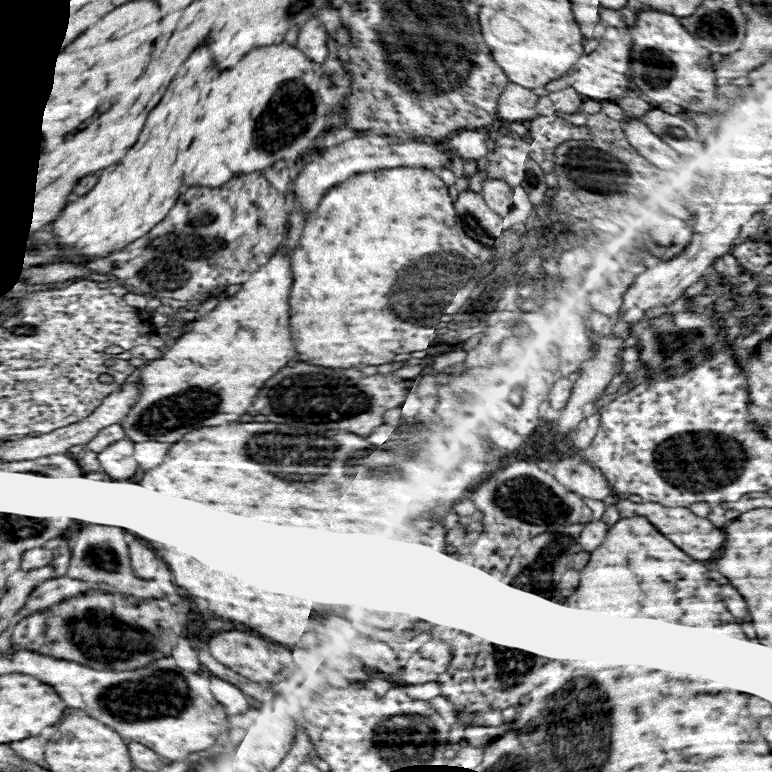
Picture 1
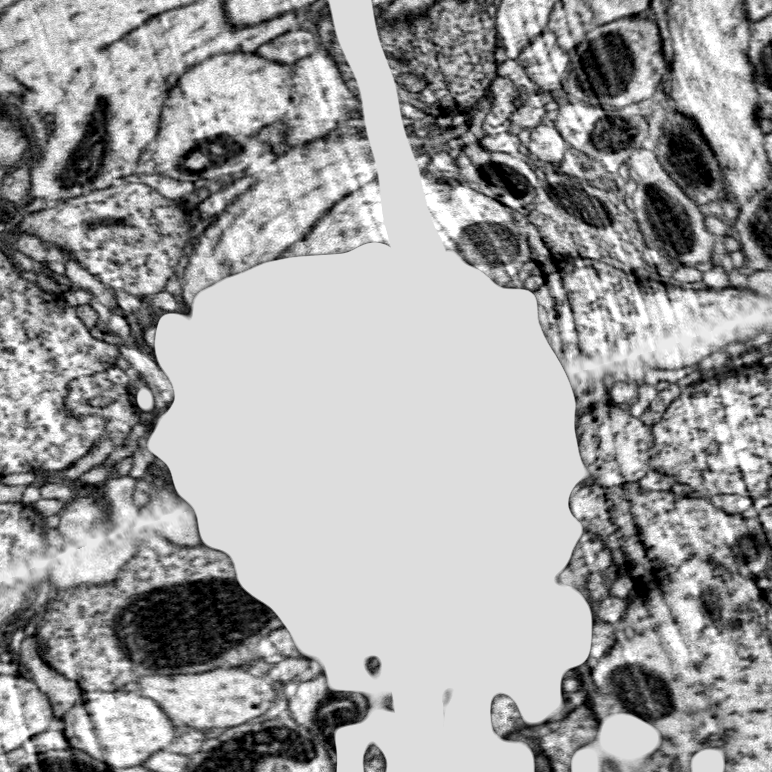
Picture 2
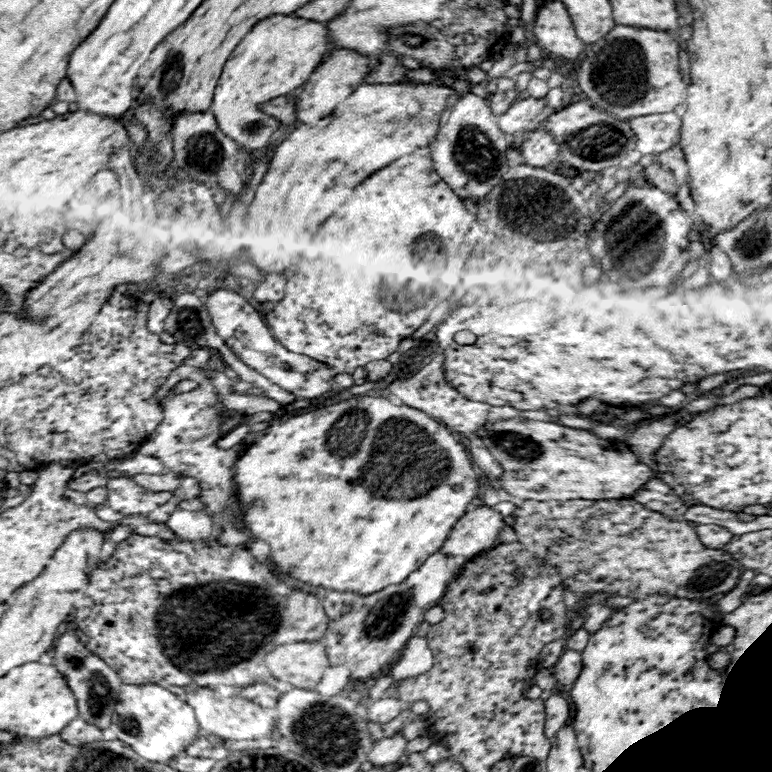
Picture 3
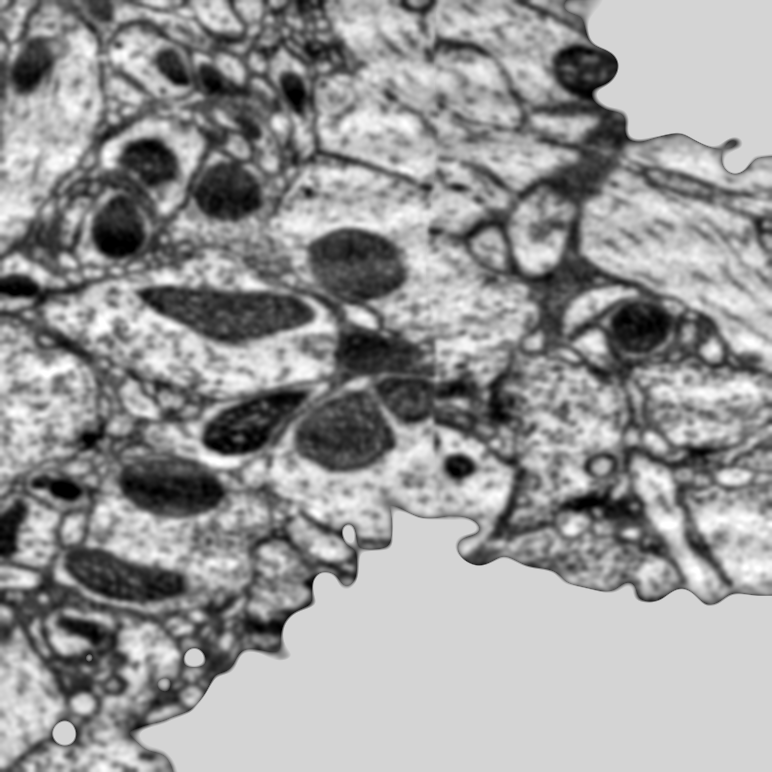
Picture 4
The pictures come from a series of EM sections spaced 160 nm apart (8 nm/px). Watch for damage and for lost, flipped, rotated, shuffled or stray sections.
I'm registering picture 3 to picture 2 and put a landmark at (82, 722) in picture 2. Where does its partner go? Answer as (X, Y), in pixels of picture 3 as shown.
(120, 718)

